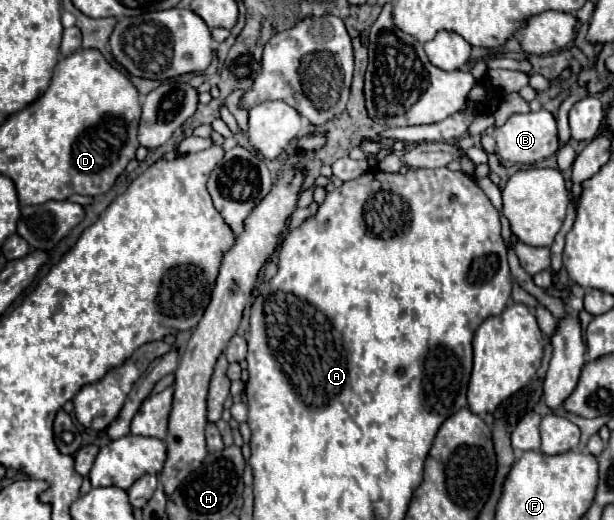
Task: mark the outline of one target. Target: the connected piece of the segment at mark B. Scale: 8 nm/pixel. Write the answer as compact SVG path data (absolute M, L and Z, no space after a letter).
M548 110L528 112L528 114L514 114L508 122L496 130L496 154L512 164L534 164L538 160L550 158L558 152L558 130L556 120Z

